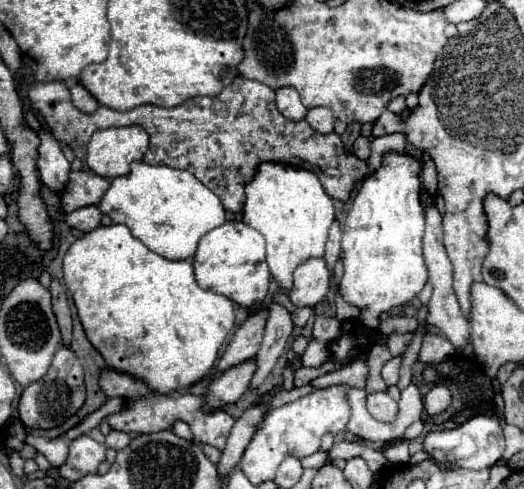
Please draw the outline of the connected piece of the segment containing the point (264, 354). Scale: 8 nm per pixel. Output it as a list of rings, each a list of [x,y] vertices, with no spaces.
[[[273,302],[269,306],[269,320],[267,320],[267,326],[265,326],[265,336],[263,336],[261,348],[255,356],[257,368],[255,368],[255,374],[253,374],[247,390],[255,390],[263,384],[263,380],[267,378],[267,374],[273,370],[275,362],[283,354],[291,332],[293,332],[291,314],[283,306]]]

